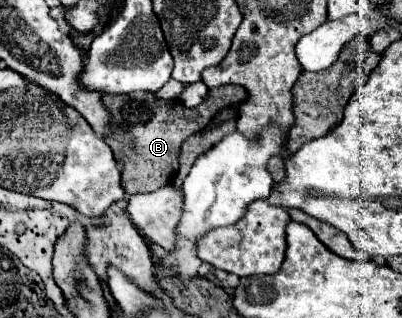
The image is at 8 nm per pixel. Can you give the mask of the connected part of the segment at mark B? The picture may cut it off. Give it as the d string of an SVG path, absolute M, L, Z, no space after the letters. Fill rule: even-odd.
M223 85L209 89L207 99L195 107L189 109L181 101L163 101L157 99L153 93L137 91L133 95L103 95L105 107L113 115L113 123L121 127L123 131L131 133L131 141L119 141L115 137L105 137L105 143L113 149L115 159L123 173L123 189L127 193L149 193L157 191L165 185L171 185L175 173L177 173L177 159L181 153L181 145L187 137L193 133L203 131L213 115L229 105L243 103L247 99L247 91L241 85Z

